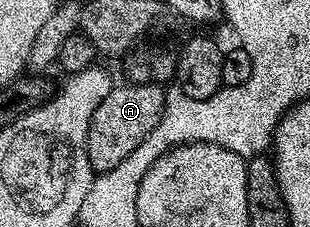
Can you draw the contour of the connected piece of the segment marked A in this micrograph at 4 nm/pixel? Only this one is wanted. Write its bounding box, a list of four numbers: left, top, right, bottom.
[87,83,165,174]

